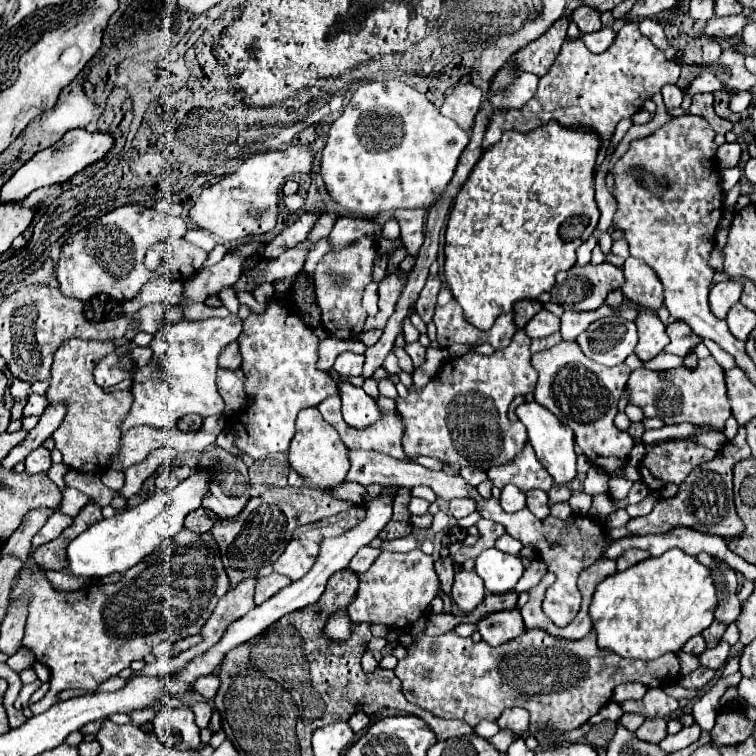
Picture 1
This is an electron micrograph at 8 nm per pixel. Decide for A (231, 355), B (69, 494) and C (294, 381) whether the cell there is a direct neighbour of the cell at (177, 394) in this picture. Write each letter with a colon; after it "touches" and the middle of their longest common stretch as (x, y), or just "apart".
A: touches (222, 351)
B: apart
C: touches (241, 330)

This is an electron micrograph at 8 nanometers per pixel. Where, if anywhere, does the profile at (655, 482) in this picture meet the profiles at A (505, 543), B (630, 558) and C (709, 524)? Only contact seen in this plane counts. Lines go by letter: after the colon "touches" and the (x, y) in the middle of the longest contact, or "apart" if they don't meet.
A: apart
B: apart
C: touches (695, 468)

